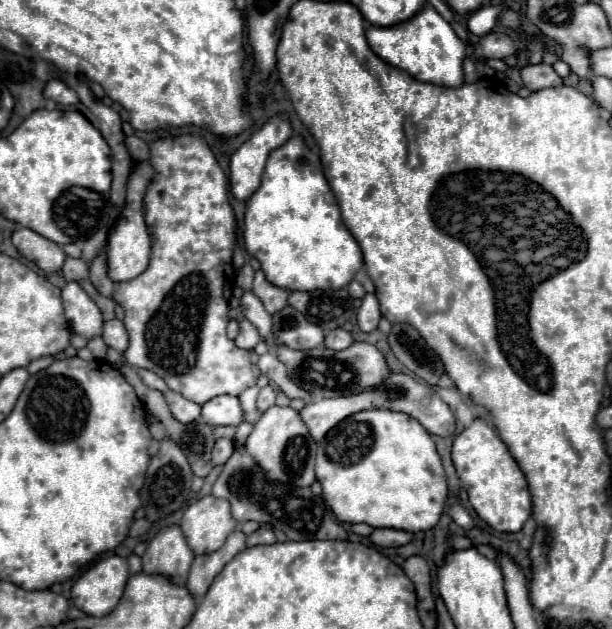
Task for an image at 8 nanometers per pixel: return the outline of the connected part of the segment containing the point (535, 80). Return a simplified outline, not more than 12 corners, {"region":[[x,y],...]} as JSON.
{"region":[[524,65],[522,83],[530,91],[562,85],[550,65]]}

